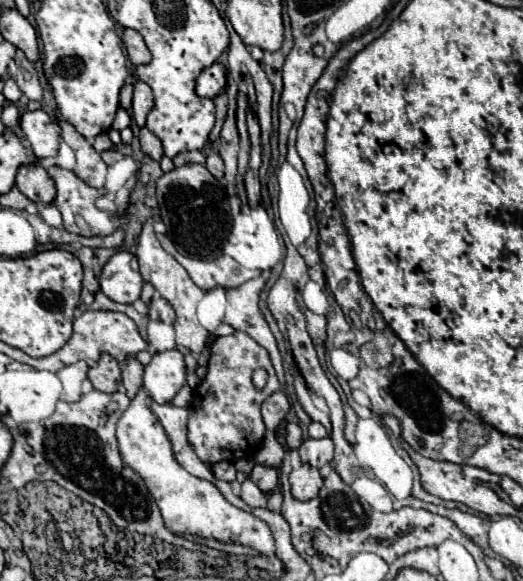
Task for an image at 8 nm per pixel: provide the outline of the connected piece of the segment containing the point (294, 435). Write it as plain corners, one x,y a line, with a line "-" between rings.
296,423
286,425
286,445
288,449
298,449
302,443
302,429

